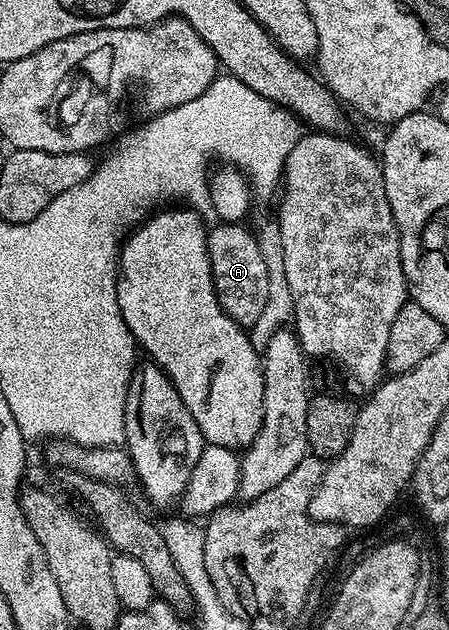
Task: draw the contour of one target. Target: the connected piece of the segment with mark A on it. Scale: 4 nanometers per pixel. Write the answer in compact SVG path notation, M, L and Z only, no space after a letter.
M218 222L217 228L212 228L207 237L207 253L211 261L211 273L215 281L215 293L219 297L219 305L241 327L251 329L259 317L263 317L263 308L267 305L267 285L269 274L267 273L267 261L263 261L261 246L257 244L256 234L248 231L240 222Z

